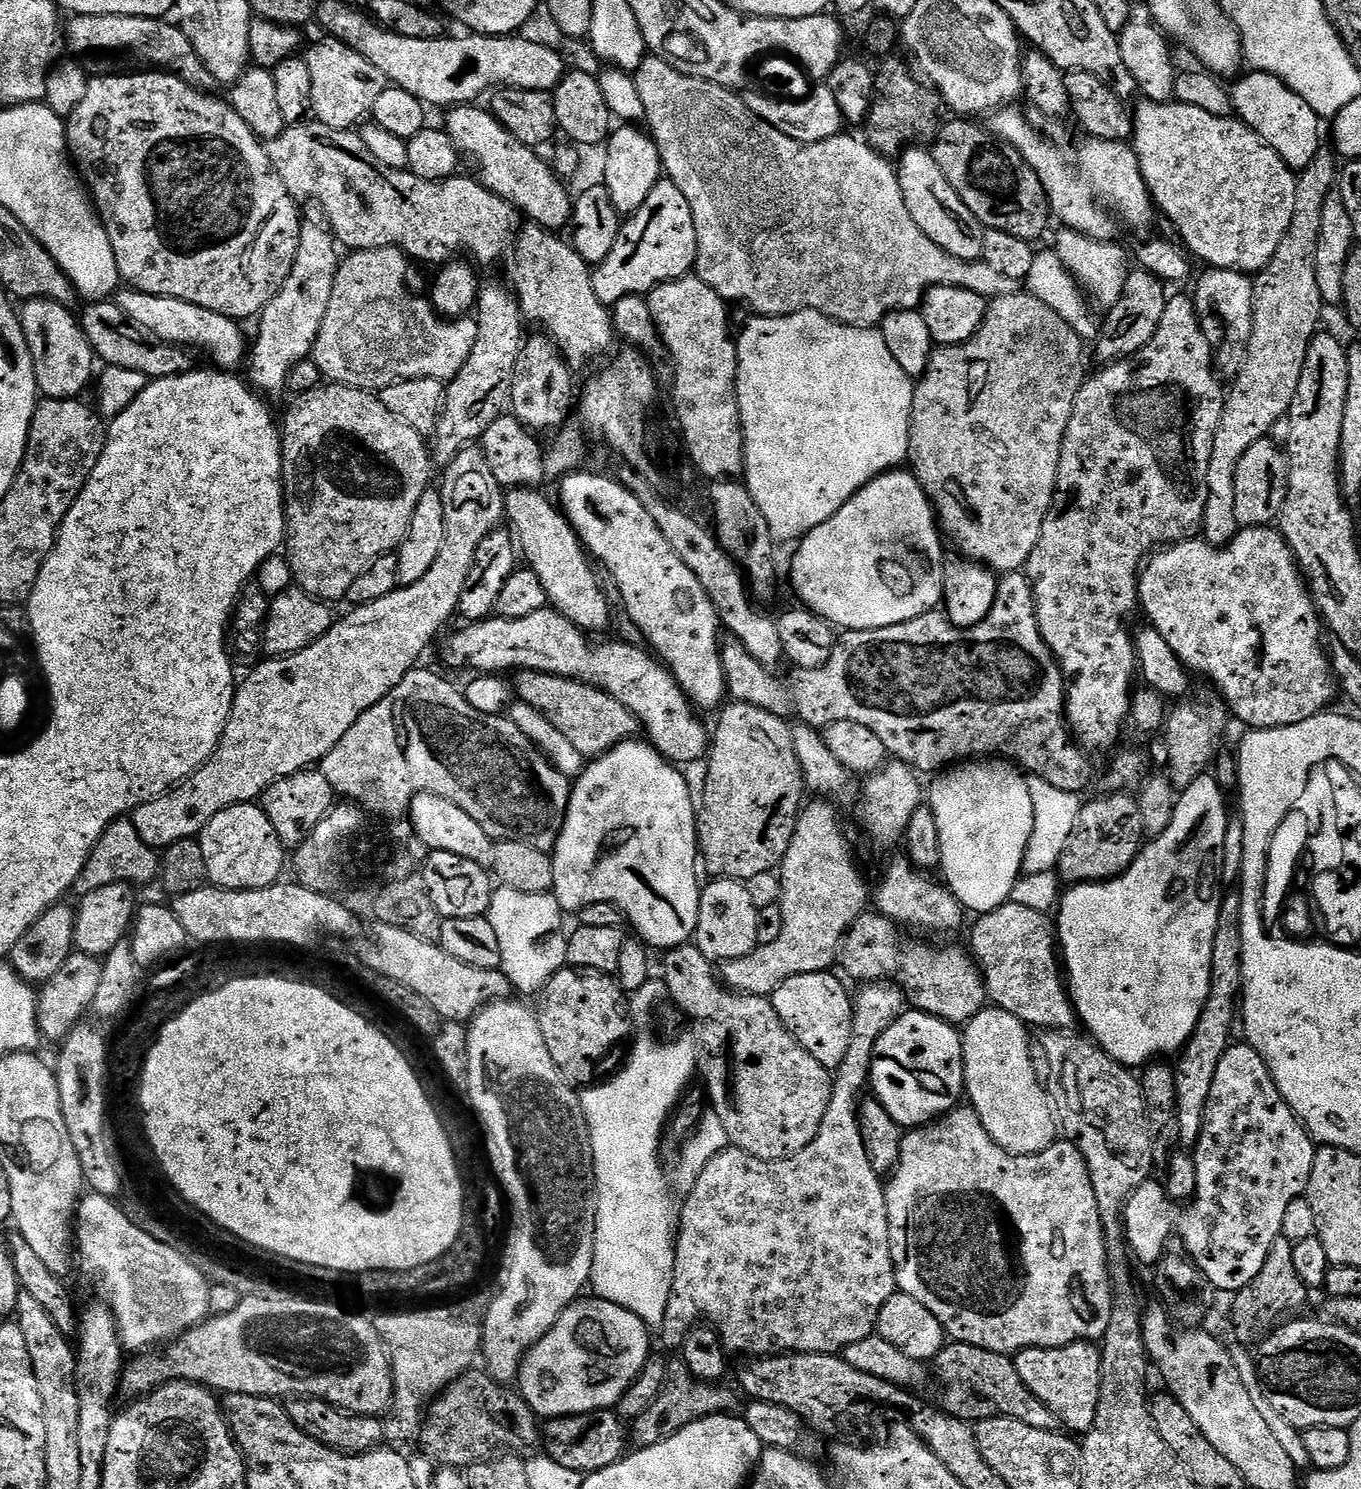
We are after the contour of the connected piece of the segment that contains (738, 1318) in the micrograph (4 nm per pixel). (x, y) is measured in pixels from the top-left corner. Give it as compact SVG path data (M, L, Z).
M868 982L863 985L860 993L852 996L852 1033L850 1034L850 1046L846 1050L846 1058L842 1058L842 1066L834 1070L832 1078L832 1093L826 1114L822 1118L820 1132L806 1146L806 1150L798 1150L785 1160L763 1160L754 1158L754 1154L746 1154L746 1150L723 1148L714 1158L706 1162L701 1172L695 1173L696 1181L684 1200L684 1205L678 1208L678 1231L676 1232L676 1257L674 1258L674 1270L672 1271L672 1285L670 1286L670 1298L666 1302L666 1314L664 1315L664 1344L668 1348L679 1349L684 1343L685 1336L697 1327L696 1320L701 1316L704 1321L715 1328L720 1335L720 1343L729 1353L741 1352L744 1358L758 1356L770 1356L786 1352L827 1352L829 1354L843 1353L854 1342L862 1342L862 1338L873 1335L877 1331L880 1311L885 1302L897 1295L896 1271L892 1266L892 1255L888 1246L888 1211L884 1198L885 1185L882 1178L870 1166L870 1158L866 1158L866 1146L862 1146L862 1134L858 1130L856 1110L858 1097L863 1088L870 1084L872 1071L872 1055L878 1038L882 1038L885 1030L906 1011L906 1001L903 992L891 982Z

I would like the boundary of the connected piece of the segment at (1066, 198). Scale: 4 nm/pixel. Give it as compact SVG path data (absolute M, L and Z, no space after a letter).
M1004 106L991 113L990 131L1031 168L1044 188L1051 211L1060 215L1059 223L1063 227L1072 228L1090 239L1111 241L1114 236L1112 212L1132 228L1140 228L1151 222L1153 196L1140 172L1140 164L1131 143L1088 136L1073 148L1059 148L1043 140L1028 125L1027 118L1012 107L1016 106Z

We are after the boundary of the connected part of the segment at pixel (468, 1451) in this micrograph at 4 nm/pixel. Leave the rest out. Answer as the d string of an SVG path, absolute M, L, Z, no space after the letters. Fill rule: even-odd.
M478 1368L469 1369L429 1405L421 1425L418 1442L427 1455L443 1467L467 1468L477 1462L492 1458L501 1452L524 1452L538 1440L538 1417L517 1391L506 1389L499 1381Z

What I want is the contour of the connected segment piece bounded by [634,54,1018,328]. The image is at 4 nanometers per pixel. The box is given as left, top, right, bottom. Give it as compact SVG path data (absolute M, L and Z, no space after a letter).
M645 55L644 61L636 67L634 79L638 86L638 94L642 98L644 120L647 131L656 141L660 152L660 163L667 179L682 192L690 206L690 214L696 231L695 275L700 277L706 286L710 286L725 300L733 305L745 304L753 308L756 316L789 316L802 310L814 310L840 324L849 324L855 328L870 328L879 325L888 312L896 309L915 309L929 288L938 286L954 286L962 290L970 290L985 298L1011 296L1017 291L1018 282L1014 278L1006 278L1006 274L998 274L989 264L954 258L946 254L910 218L910 210L906 210L906 202L902 198L900 183L896 177L896 168L885 157L880 156L860 138L841 134L829 140L819 140L813 144L803 144L786 134L782 134L774 126L770 126L762 118L758 118L733 89L724 88L720 84L711 84L708 80L699 80L679 72L665 60L657 56Z

